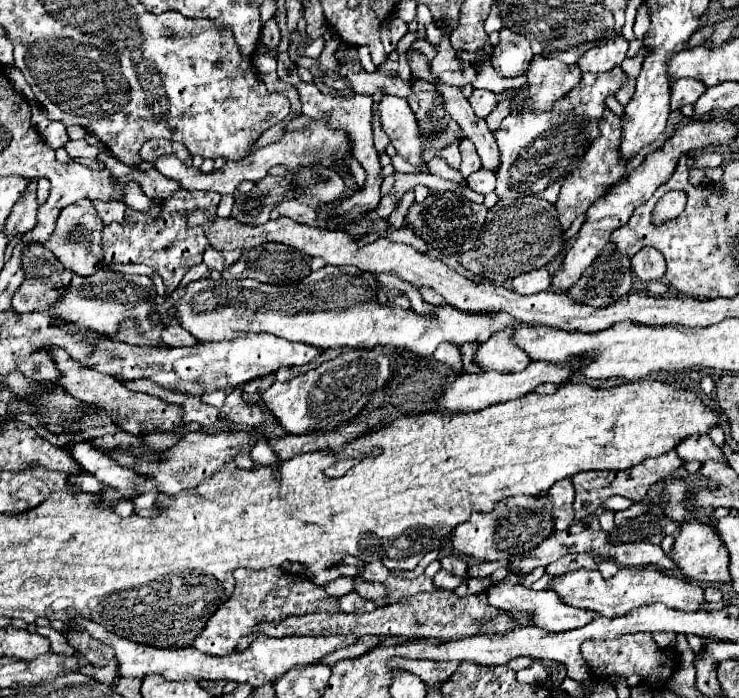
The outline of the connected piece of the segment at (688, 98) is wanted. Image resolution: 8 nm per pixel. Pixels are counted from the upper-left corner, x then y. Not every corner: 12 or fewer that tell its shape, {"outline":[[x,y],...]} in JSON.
{"outline":[[677,80],[671,110],[693,104],[707,86],[701,80]]}

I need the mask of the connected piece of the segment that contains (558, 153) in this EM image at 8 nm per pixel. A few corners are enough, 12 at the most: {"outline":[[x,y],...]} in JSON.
{"outline":[[615,68],[493,136],[497,196],[555,202],[597,138]]}

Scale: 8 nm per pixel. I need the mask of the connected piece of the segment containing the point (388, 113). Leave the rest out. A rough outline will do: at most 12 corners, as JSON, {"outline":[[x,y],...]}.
{"outline":[[385,96],[379,104],[383,130],[405,162],[421,158],[427,138],[407,100]]}

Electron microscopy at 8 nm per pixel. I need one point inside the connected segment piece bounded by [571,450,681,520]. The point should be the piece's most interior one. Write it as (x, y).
(591, 488)

